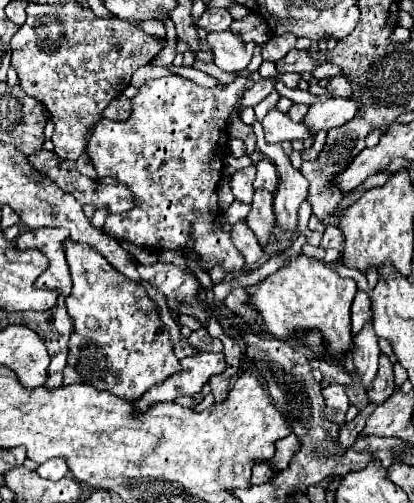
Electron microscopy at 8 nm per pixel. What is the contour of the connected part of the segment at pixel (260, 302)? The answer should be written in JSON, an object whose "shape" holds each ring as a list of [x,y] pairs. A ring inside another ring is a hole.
{"shape":[[[297,255],[289,259],[283,267],[279,267],[273,275],[263,279],[261,283],[247,289],[251,309],[255,309],[263,321],[269,335],[289,341],[293,331],[321,329],[327,349],[333,353],[343,353],[353,347],[351,337],[351,303],[357,293],[357,285],[353,279],[339,277],[329,265],[321,259]]]}

